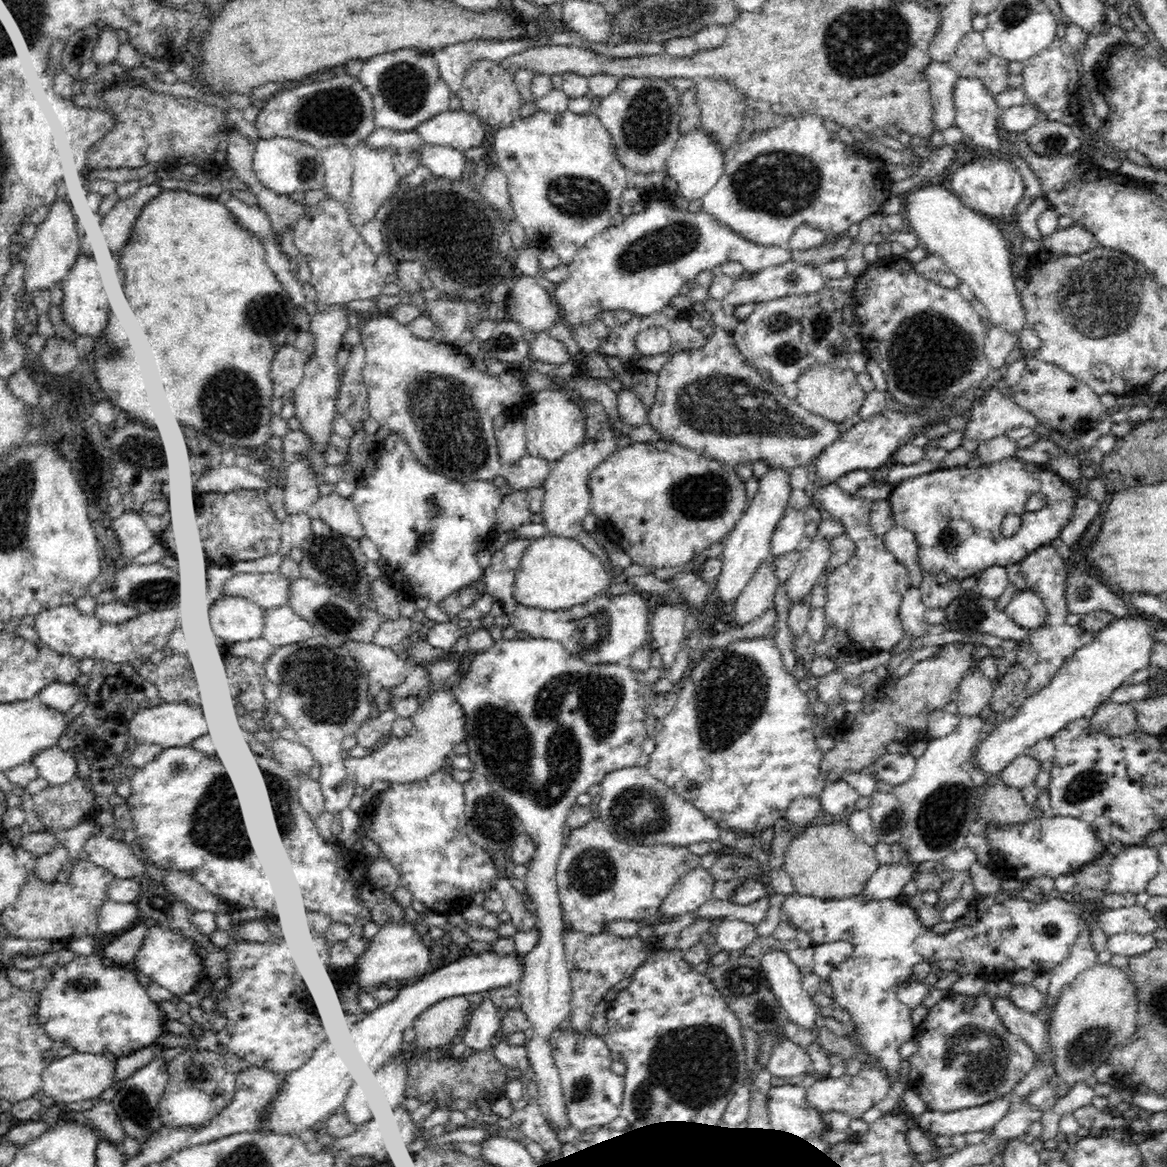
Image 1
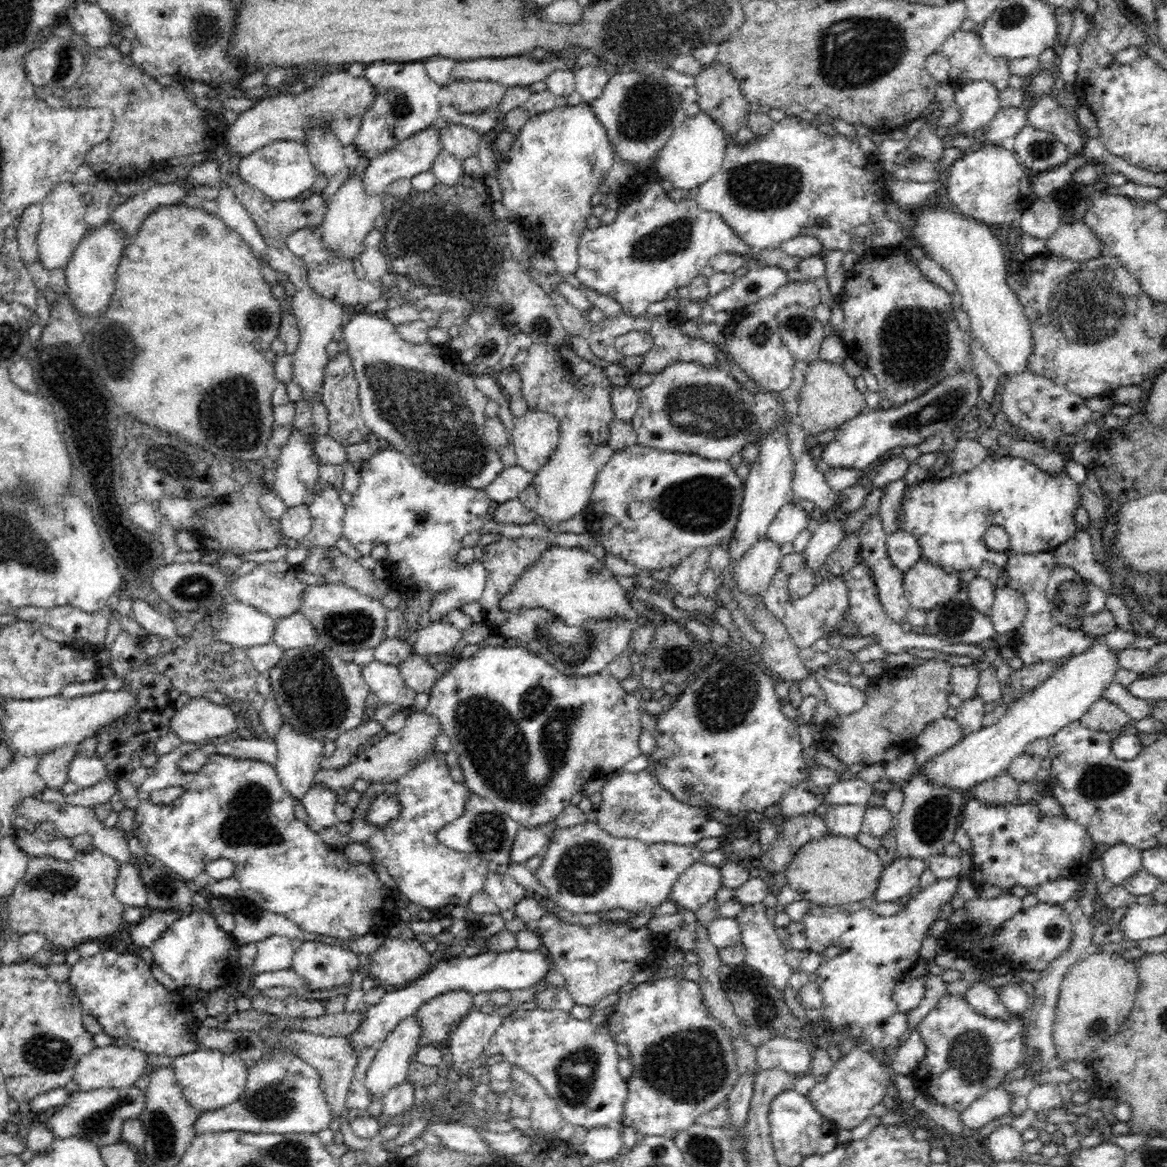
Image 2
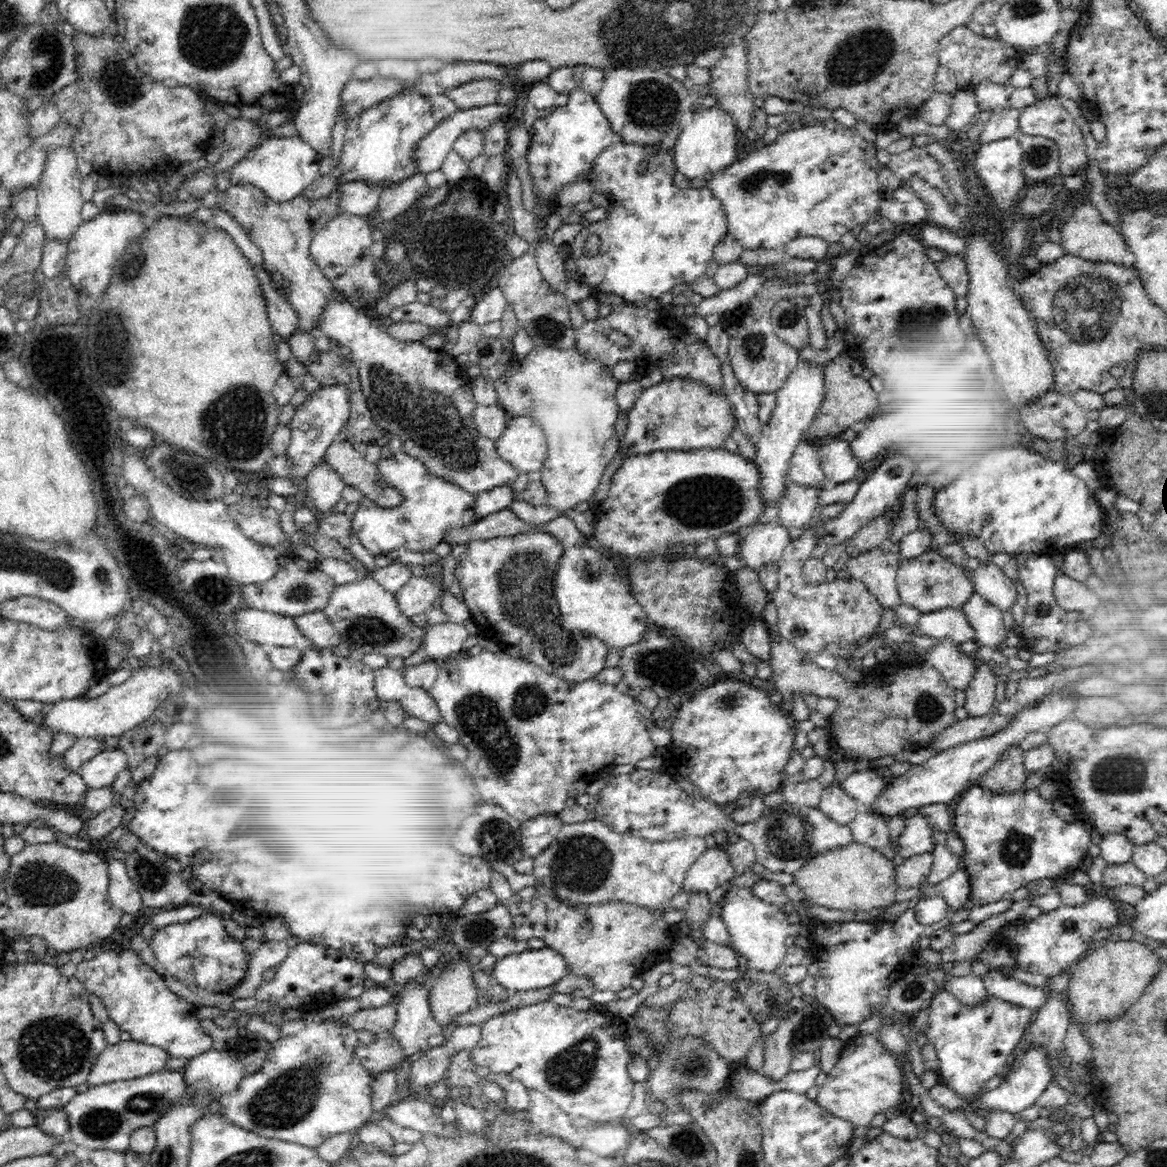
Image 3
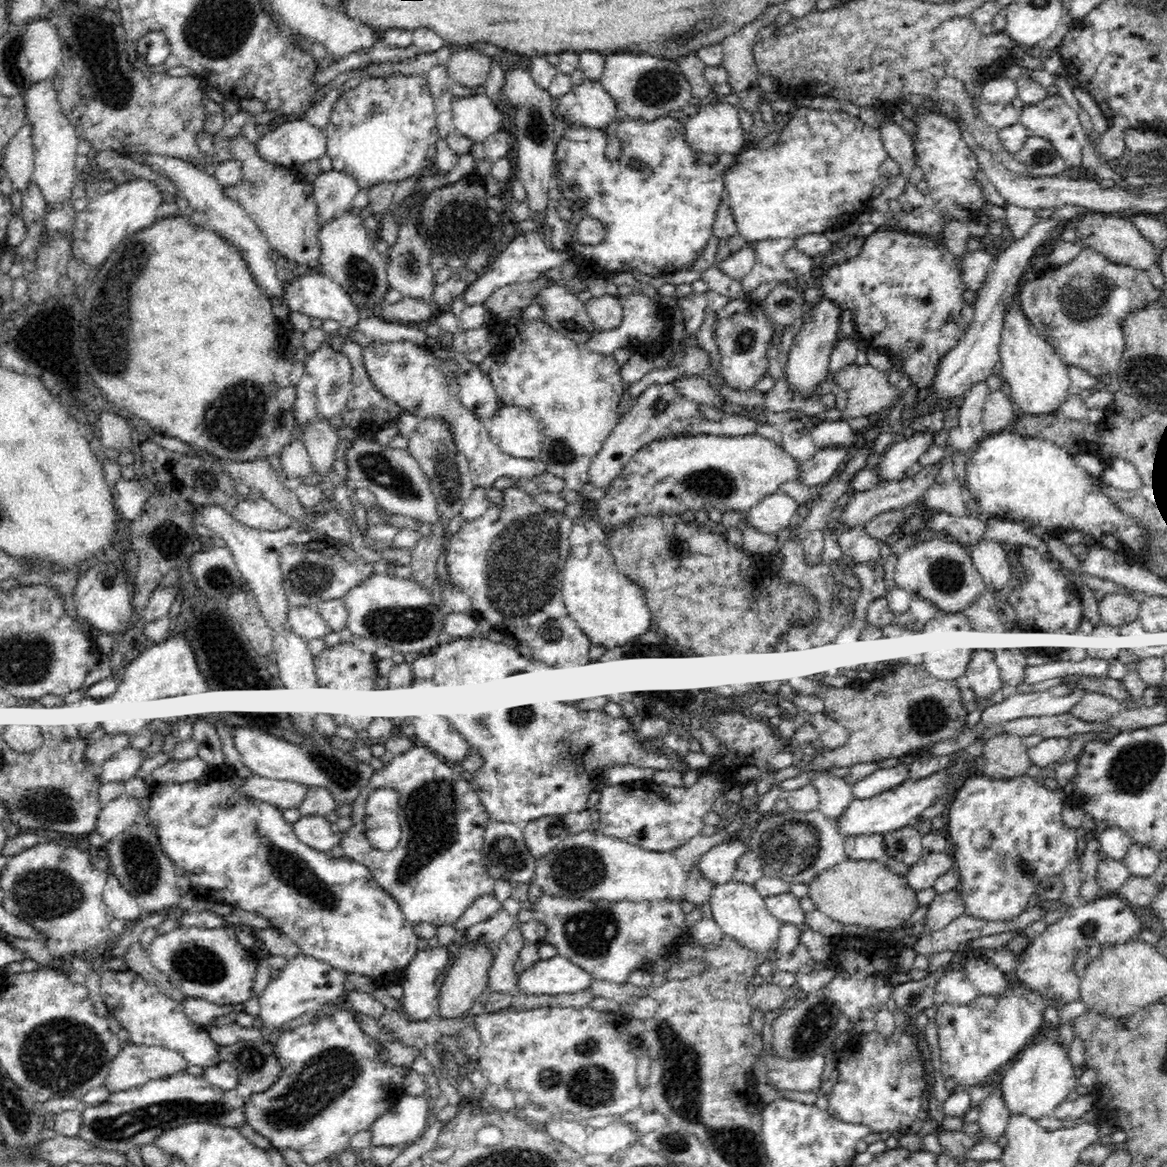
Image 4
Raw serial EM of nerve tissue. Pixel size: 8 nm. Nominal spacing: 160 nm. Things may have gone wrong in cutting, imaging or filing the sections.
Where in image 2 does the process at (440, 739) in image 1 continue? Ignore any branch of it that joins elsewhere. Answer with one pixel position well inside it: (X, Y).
(388, 761)

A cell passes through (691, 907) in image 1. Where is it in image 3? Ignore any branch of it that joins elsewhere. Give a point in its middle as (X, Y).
(714, 869)

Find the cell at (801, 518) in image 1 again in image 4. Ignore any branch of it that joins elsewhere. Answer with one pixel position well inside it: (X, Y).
(826, 463)

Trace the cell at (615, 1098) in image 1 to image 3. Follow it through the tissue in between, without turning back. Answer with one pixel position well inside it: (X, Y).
(578, 1058)

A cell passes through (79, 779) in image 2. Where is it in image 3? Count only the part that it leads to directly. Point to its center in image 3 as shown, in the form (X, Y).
(101, 773)

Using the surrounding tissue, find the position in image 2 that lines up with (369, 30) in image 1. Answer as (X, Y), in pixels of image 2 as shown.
(361, 32)

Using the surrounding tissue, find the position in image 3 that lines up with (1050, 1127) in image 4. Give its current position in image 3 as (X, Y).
(1049, 1112)

